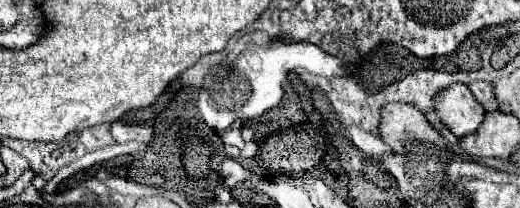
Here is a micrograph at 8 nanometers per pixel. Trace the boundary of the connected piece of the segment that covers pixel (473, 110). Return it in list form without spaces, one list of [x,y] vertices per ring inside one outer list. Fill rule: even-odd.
[[[451,84],[447,90],[441,90],[435,100],[437,116],[455,136],[473,134],[485,118],[485,108],[473,98],[473,92],[465,84]]]

